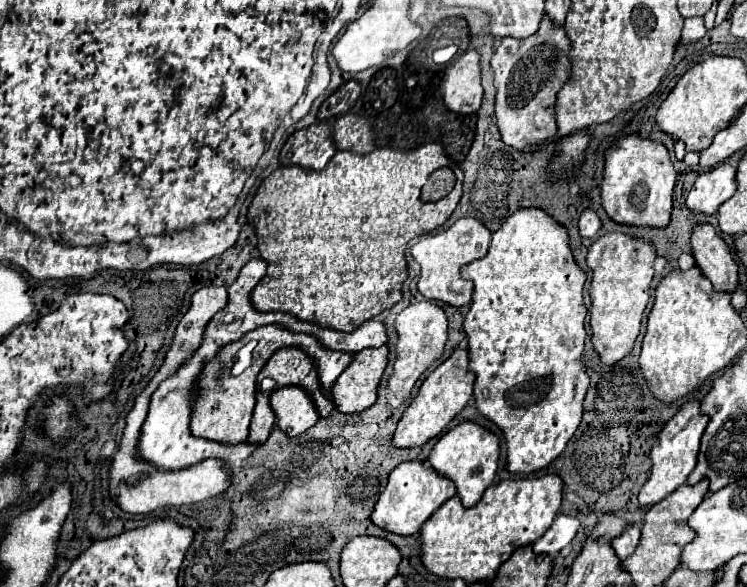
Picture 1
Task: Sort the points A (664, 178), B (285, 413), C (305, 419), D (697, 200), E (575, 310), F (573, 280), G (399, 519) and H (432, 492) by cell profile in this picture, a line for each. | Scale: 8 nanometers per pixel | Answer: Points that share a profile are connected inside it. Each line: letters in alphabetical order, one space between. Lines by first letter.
A
B C
D
E F
G H

